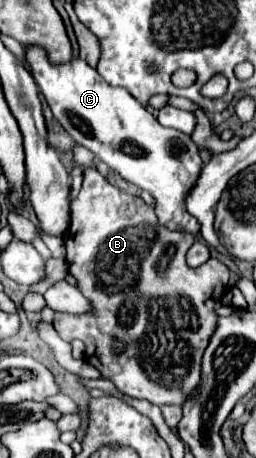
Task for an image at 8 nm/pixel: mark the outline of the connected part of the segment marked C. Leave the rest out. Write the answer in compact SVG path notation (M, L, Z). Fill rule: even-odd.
M28 47L26 59L54 117L72 135L72 139L94 151L98 159L120 173L128 183L150 191L156 199L156 215L164 227L198 235L200 225L184 207L184 197L198 179L202 165L194 141L186 133L162 127L156 117L124 87L108 85L100 73L82 59L52 65L48 63L46 53L38 47Z

